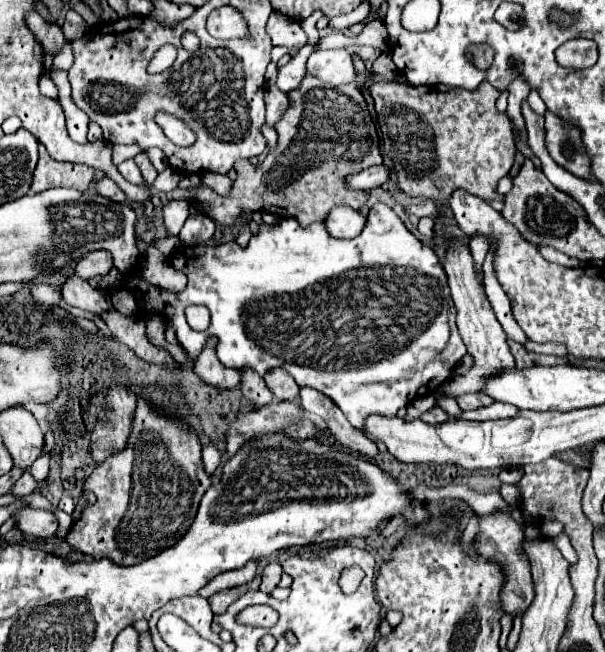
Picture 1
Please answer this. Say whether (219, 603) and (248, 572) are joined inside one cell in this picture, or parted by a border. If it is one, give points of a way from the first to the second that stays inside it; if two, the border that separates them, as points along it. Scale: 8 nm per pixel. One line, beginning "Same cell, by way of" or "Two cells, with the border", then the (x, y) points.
Two cells, with the border (208, 599), (222, 590), (247, 584), (260, 574)

